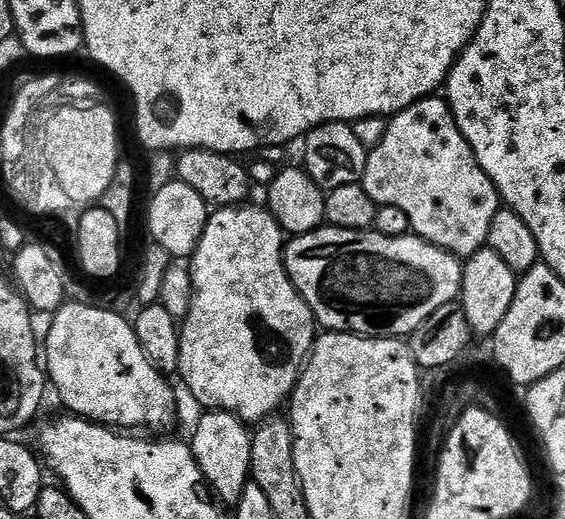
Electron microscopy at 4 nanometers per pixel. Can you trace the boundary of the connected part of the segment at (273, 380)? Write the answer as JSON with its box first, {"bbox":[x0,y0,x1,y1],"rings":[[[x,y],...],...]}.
{"bbox":[178,203,318,423],"rings":[[[252,203],[233,205],[231,209],[216,209],[211,214],[202,231],[202,239],[198,243],[195,253],[190,258],[192,282],[194,283],[194,299],[190,303],[190,311],[183,318],[180,329],[180,368],[178,377],[184,380],[186,388],[192,392],[192,397],[198,404],[204,405],[205,410],[221,409],[232,413],[245,423],[259,423],[275,414],[280,404],[287,402],[292,396],[292,391],[300,379],[300,370],[304,362],[308,360],[308,354],[312,352],[312,346],[316,343],[318,326],[316,317],[310,311],[310,307],[302,299],[302,295],[294,287],[284,269],[284,247],[286,234],[280,228],[280,224],[273,219],[271,213],[263,208],[255,209]]]}

